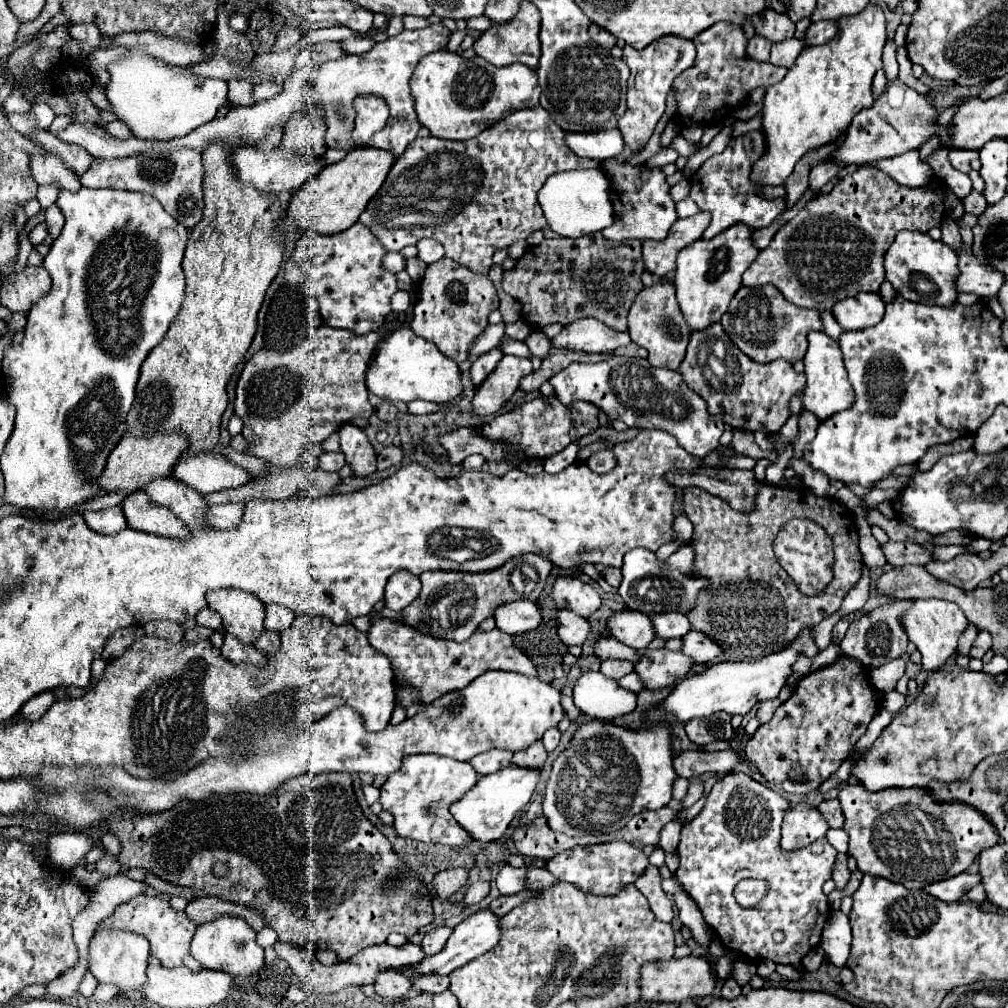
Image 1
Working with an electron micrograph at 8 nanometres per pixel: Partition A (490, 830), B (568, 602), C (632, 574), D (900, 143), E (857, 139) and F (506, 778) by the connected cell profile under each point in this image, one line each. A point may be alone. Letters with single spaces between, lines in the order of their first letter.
A F
B
C
D E

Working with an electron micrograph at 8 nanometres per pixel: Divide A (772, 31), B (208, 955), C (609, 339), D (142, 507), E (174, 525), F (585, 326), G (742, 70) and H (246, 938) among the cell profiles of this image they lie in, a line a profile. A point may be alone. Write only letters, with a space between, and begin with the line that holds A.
A
B H
C F
D E
G

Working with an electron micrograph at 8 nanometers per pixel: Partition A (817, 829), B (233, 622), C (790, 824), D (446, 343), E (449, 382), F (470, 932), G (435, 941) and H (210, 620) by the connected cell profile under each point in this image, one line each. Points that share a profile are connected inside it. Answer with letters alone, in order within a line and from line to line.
A C
B
D
E
F
G
H

